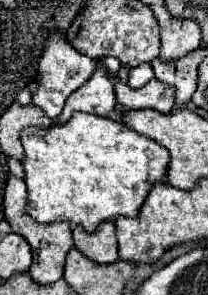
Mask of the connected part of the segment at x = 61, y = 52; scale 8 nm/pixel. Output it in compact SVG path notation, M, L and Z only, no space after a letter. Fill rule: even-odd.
M54 28L52 34L46 36L44 40L44 48L42 48L42 56L38 58L38 88L32 94L32 104L40 106L52 120L56 120L64 108L66 98L78 90L96 70L96 60L76 52L70 42Z

